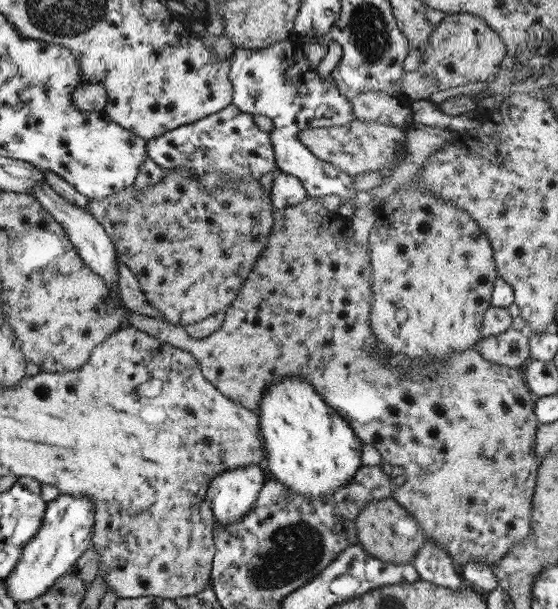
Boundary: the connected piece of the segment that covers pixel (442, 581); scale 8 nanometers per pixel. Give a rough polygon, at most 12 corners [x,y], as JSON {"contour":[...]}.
{"contour":[[427,538],[412,559],[422,581],[458,591],[446,549]]}

